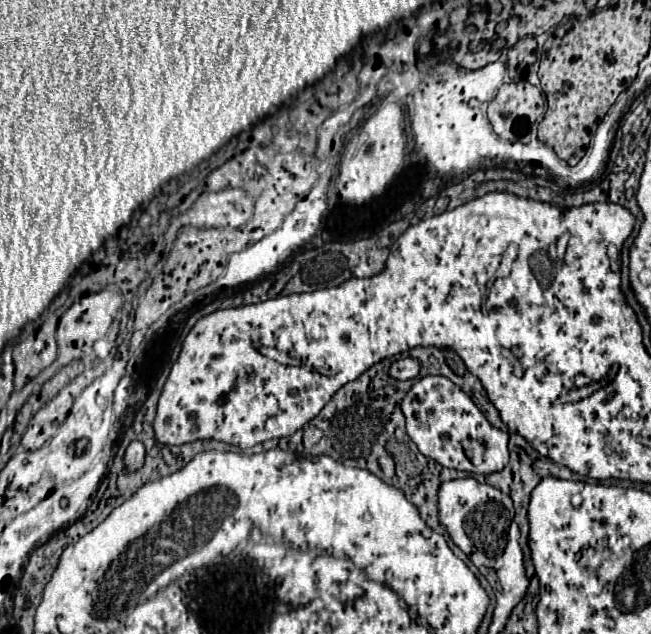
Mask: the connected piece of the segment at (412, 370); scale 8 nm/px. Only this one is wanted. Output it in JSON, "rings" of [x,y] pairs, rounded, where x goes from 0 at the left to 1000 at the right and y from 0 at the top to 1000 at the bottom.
{"rings":[[[616,565],[616,568],[607,568],[598,580],[598,590],[610,599],[631,599],[644,590],[644,571],[637,565]]]}

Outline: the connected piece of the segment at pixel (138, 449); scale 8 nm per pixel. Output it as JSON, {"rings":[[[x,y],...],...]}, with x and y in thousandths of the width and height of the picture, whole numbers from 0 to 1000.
{"rings":[[[201,700],[195,707],[195,716],[192,716],[192,732],[195,732],[195,738],[210,741],[220,732],[220,722],[223,722],[223,703],[220,700]]]}

